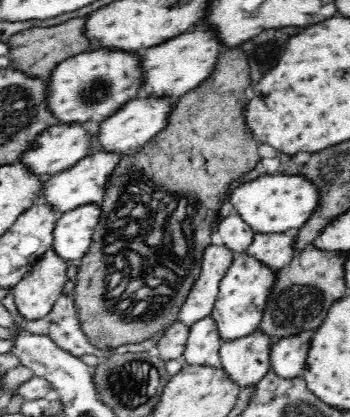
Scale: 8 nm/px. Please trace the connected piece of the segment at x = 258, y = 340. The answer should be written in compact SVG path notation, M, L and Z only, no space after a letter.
M258 329L250 335L225 341L221 347L222 366L240 386L257 384L271 371L272 347L278 339L278 336Z

